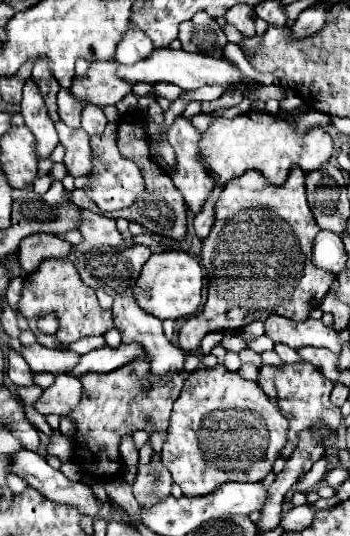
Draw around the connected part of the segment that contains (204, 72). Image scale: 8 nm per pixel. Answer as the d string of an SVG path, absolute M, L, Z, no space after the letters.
M158 48L150 54L150 58L144 58L132 66L118 66L116 76L130 84L158 84L168 82L176 84L182 90L196 90L202 86L228 86L240 80L240 70L234 62L224 58L214 58L208 53L187 52L186 50L172 50L172 48Z

